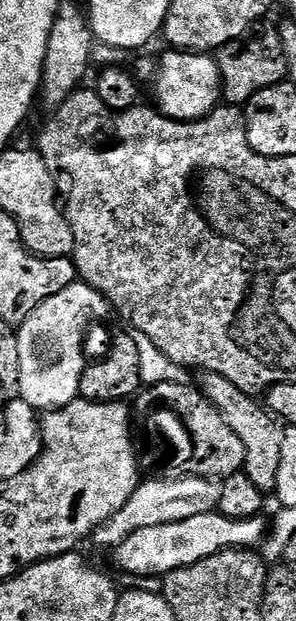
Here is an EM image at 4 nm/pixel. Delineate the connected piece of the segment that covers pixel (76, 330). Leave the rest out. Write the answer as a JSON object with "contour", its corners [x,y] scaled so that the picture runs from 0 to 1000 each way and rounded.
{"contour":[[[260,454],[223,461],[196,473],[155,480],[81,522],[64,523],[54,543],[61,544],[61,615],[68,617],[64,643],[81,644],[101,655],[125,660],[172,660],[206,657],[260,643],[270,634],[277,602],[291,591],[284,580],[284,533],[307,515],[351,515],[372,504],[372,491],[345,472],[318,467],[291,456]]]}

